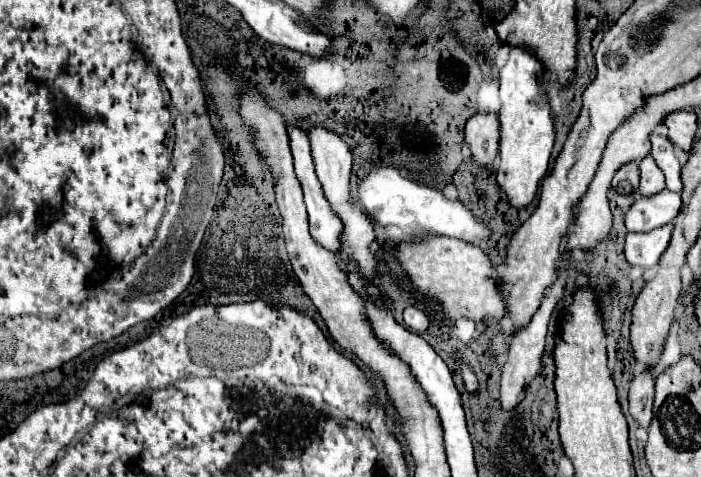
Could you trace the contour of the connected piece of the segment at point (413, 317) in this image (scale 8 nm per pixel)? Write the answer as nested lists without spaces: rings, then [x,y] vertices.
[[[405,307],[405,311],[403,311],[403,323],[413,333],[423,333],[429,327],[427,317],[419,309],[415,309],[415,307]]]

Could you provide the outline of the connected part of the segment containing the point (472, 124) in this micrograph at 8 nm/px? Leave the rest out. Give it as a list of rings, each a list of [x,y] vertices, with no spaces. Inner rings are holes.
[[[473,115],[465,125],[465,143],[469,145],[469,157],[479,167],[489,169],[497,157],[497,115]]]

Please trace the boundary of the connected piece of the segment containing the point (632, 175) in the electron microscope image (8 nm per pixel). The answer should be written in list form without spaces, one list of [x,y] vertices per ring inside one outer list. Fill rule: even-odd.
[[[635,161],[621,165],[611,181],[611,189],[615,191],[615,203],[627,211],[639,199],[639,165]]]

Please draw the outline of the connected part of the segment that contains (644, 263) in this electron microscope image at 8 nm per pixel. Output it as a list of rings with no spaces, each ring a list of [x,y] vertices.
[[[671,225],[653,229],[649,233],[627,233],[625,259],[631,265],[641,265],[643,269],[649,269],[659,261],[669,239],[671,239]]]

